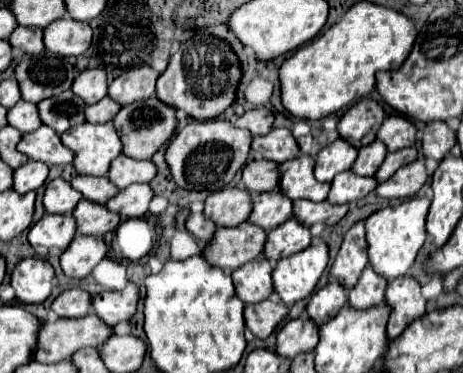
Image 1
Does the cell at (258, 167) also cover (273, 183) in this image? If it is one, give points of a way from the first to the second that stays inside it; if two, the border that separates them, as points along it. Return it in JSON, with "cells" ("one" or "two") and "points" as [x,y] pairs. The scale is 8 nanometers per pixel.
{"cells":"one","points":[[265,175]]}

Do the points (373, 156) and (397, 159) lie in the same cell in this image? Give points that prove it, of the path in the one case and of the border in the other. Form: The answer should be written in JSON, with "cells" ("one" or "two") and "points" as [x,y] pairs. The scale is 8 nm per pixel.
{"cells":"two","points":[[375,176],[376,172],[379,170],[379,167],[381,167],[381,165],[383,164],[383,161],[385,160],[385,157],[387,156],[388,152]]}

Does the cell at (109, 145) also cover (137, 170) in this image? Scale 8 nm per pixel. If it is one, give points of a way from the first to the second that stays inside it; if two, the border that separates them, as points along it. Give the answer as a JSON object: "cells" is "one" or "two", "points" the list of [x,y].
{"cells":"two","points":[[108,176],[108,172],[111,163],[113,162],[113,159],[116,159],[122,152]]}

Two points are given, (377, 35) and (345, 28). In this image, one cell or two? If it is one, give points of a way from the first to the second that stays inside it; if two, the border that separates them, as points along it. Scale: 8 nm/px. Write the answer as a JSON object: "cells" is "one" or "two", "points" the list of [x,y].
{"cells":"one","points":[[377,34]]}

